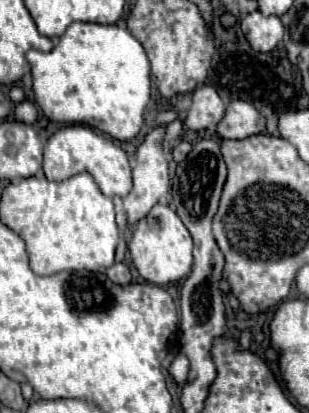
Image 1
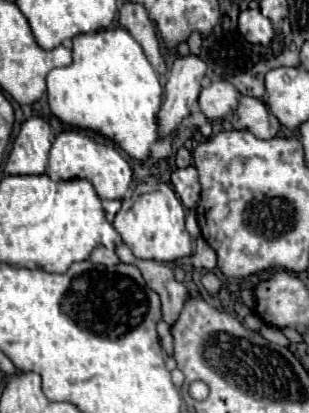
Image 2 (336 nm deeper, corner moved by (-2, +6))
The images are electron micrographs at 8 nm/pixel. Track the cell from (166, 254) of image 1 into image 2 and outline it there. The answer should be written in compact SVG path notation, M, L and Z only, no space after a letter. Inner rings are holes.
M140 183L134 189L132 197L122 201L122 209L116 213L114 227L122 235L128 249L138 259L170 263L192 255L192 239L184 227L184 207L174 189L166 183L158 185Z

